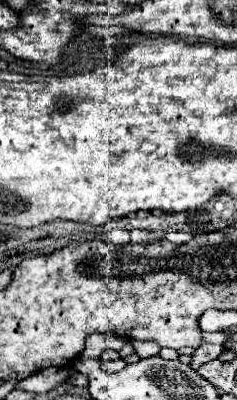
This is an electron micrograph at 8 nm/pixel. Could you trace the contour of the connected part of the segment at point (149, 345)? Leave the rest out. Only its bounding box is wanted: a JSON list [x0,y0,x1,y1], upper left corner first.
[133,341,159,359]

